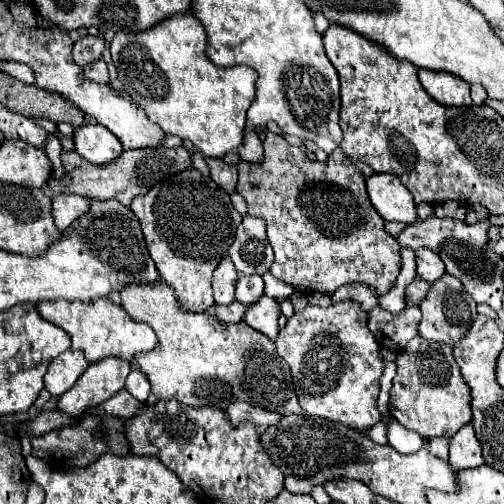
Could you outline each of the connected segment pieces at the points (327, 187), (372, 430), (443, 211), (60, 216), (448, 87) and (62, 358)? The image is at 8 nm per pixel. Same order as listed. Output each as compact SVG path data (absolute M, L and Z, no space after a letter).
M268 132L266 134L266 140L264 140L264 158L262 162L258 164L252 164L252 162L238 162L238 186L236 186L236 192L240 192L248 204L248 214L254 214L254 216L260 216L266 220L266 228L268 228L268 242L274 250L274 262L270 266L270 272L286 282L286 284L292 284L292 286L298 286L300 292L304 294L310 294L310 292L334 292L338 286L344 286L344 284L350 284L350 282L366 282L370 286L374 286L380 294L386 294L394 282L396 282L396 276L400 272L400 246L396 244L396 240L384 230L384 220L382 216L376 216L376 210L372 208L370 200L368 200L368 194L364 192L364 174L350 162L348 156L344 156L344 152L340 152L340 148L336 148L332 154L328 154L328 160L326 162L318 162L318 160L312 160L304 150L296 148L296 146L290 146L282 136L278 134L272 134Z
M378 422L378 424L370 426L366 434L368 434L372 440L378 440L380 444L388 444L388 440L386 440L386 432L384 432L384 424L386 424L386 422Z
M442 202L436 204L434 214L440 218L452 218L452 220L464 220L466 216L466 206L460 202Z
M52 194L52 218L60 230L66 230L72 220L88 212L88 198L76 194Z
M418 70L424 90L444 106L470 106L470 84L448 72Z
M66 350L60 356L56 356L46 370L44 386L52 396L62 396L66 390L70 390L80 374L84 372L84 366L88 366L84 352L80 350Z

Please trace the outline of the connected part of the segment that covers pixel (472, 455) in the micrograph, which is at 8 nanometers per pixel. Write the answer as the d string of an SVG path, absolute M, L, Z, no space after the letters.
M472 424L462 426L452 438L450 438L450 464L456 470L468 470L484 464L480 442L474 436Z

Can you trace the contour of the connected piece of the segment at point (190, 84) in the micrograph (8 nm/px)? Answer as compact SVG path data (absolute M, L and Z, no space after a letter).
M190 10L186 14L168 16L144 32L120 32L112 38L108 48L118 68L118 78L122 80L124 90L166 134L176 134L182 140L192 142L204 156L222 158L228 152L236 152L244 138L246 110L254 100L256 72L248 66L216 68L204 56L204 28L200 28L200 22L192 16Z

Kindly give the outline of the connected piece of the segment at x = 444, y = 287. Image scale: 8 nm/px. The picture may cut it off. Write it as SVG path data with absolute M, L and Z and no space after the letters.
M444 274L440 280L432 282L426 298L420 302L420 310L422 310L422 320L418 324L420 336L450 346L454 346L458 340L464 338L468 328L472 326L472 320L476 318L474 298L462 288L462 282L456 280L452 274Z

